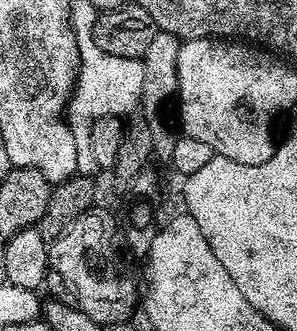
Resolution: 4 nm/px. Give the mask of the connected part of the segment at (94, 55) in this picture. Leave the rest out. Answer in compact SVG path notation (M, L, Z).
M80 20L74 21L73 31L75 40L81 48L81 64L77 72L77 83L73 85L73 90L67 96L67 102L61 104L61 110L58 111L58 121L69 134L73 142L73 151L75 155L75 164L82 175L92 175L95 165L92 156L91 130L100 117L103 116L129 116L138 109L141 101L141 89L143 88L143 61L139 58L124 58L123 56L111 56L105 54L98 48L93 39L93 27L86 24L84 26Z

